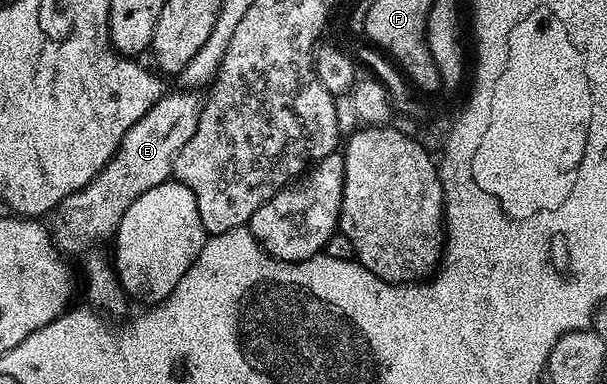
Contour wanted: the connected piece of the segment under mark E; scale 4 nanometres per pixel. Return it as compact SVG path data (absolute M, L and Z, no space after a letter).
M179 90L179 93L170 92L160 96L156 104L141 119L133 122L133 126L129 126L125 138L121 138L121 146L115 151L110 162L97 174L97 178L89 181L82 191L75 191L73 194L67 195L55 209L53 239L56 248L62 255L77 254L77 256L81 256L94 249L91 247L97 242L112 239L120 226L121 218L125 216L125 211L129 210L129 206L141 194L153 190L153 186L161 186L172 179L177 154L181 150L181 146L185 146L185 142L189 142L189 138L193 138L193 130L197 128L201 100L200 97L195 97L198 95L191 90Z

